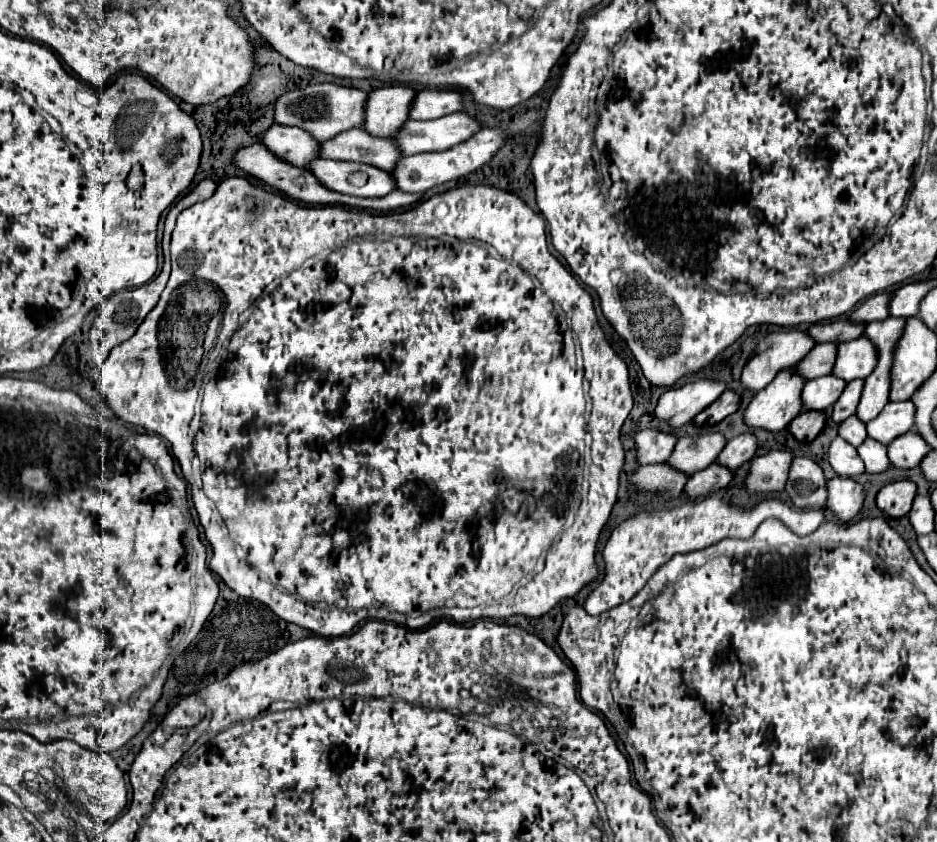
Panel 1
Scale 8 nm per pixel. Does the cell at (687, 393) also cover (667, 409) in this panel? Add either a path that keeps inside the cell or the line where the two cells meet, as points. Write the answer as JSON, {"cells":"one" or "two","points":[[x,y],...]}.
{"cells":"one","points":[[672,411]]}

